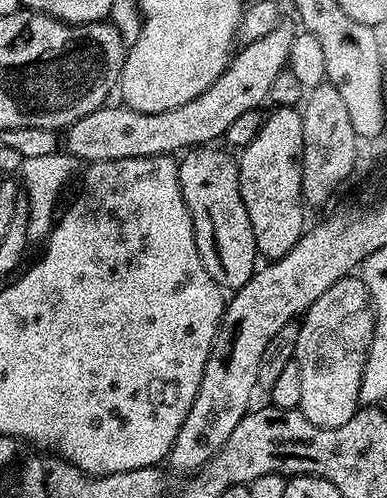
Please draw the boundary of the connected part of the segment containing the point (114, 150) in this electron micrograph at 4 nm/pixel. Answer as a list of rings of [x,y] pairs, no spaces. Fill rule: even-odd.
[[[282,22],[278,28],[272,30],[264,38],[260,38],[259,41],[252,41],[239,47],[233,53],[230,65],[220,74],[220,78],[216,78],[216,82],[212,82],[212,86],[208,86],[208,90],[204,90],[204,94],[192,98],[192,102],[184,102],[184,106],[176,106],[172,110],[164,110],[160,114],[144,114],[125,106],[117,106],[118,108],[103,106],[92,114],[80,118],[65,129],[65,151],[73,156],[75,161],[93,162],[96,160],[119,160],[120,158],[144,158],[145,156],[169,156],[181,153],[183,150],[210,146],[218,140],[221,141],[225,137],[228,126],[232,126],[232,122],[236,122],[236,118],[240,118],[240,114],[248,114],[248,110],[263,107],[262,103],[274,92],[273,80],[287,71],[296,32],[286,24],[286,22]]]

